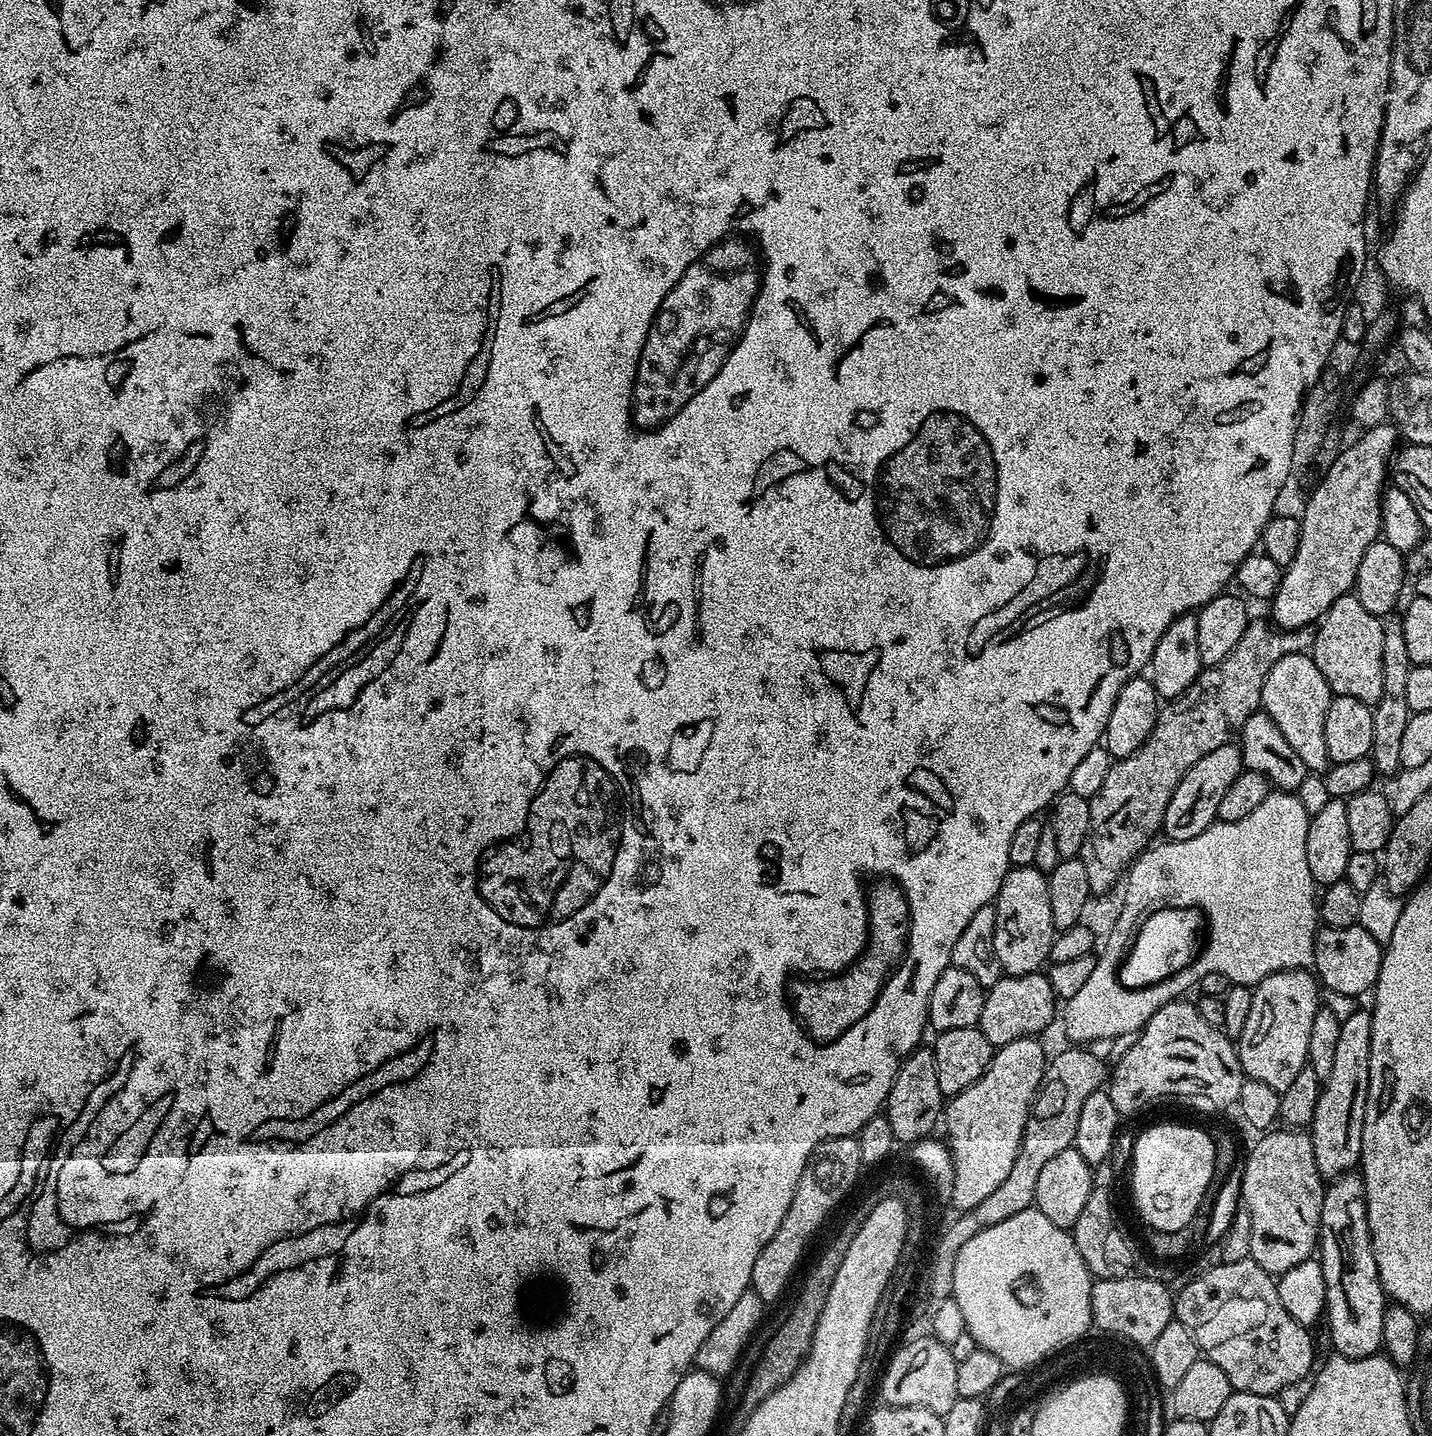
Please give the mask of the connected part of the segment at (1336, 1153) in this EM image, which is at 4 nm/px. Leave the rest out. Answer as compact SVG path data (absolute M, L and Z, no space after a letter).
M1357 1010L1350 1014L1350 1018L1340 1021L1334 1067L1330 1069L1330 1078L1323 1081L1318 1106L1314 1106L1314 1118L1310 1125L1314 1162L1318 1166L1318 1174L1328 1182L1353 1171L1360 1162L1362 1122L1366 1118L1366 1098L1370 1086L1371 1037L1371 1011Z

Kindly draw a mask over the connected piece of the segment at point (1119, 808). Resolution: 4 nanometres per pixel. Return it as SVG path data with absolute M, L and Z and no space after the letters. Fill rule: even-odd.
M1253 619L1246 626L1246 634L1238 638L1238 646L1234 646L1234 650L1230 650L1230 654L1226 654L1222 662L1205 667L1187 692L1183 692L1175 700L1167 701L1157 711L1156 725L1143 746L1134 754L1119 757L1112 763L1110 774L1106 774L1106 782L1102 782L1102 790L1098 790L1098 794L1094 794L1088 801L1090 822L1094 822L1094 826L1090 826L1078 857L1082 866L1086 866L1086 878L1090 878L1090 890L1093 894L1108 892L1116 883L1119 885L1132 861L1157 839L1164 827L1166 806L1170 806L1170 798L1174 795L1174 790L1178 790L1178 782L1182 782L1186 770L1190 770L1190 766L1194 766L1198 758L1206 758L1210 750L1218 750L1218 746L1229 743L1231 736L1228 735L1231 732L1233 735L1237 725L1244 724L1246 718L1250 718L1250 714L1260 708L1262 686L1266 682L1266 674L1270 674L1270 666L1274 666L1274 662L1278 662L1278 658L1286 654L1307 653L1313 639L1311 627L1277 630L1271 623L1263 624L1262 621Z

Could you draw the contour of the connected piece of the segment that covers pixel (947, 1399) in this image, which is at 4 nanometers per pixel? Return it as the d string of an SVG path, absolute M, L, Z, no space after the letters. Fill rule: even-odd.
M925 1334L921 1340L912 1340L893 1354L892 1361L880 1380L880 1396L884 1399L881 1401L894 1408L914 1406L944 1417L958 1399L956 1365L949 1345L943 1344L935 1336Z

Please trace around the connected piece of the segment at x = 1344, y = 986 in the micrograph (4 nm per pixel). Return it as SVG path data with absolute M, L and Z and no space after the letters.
M1360 924L1349 928L1321 927L1316 933L1316 941L1310 946L1310 960L1316 963L1314 972L1319 983L1337 996L1360 998L1363 992L1371 993L1375 989L1383 957L1382 945L1376 941L1374 934L1370 934L1370 930Z

